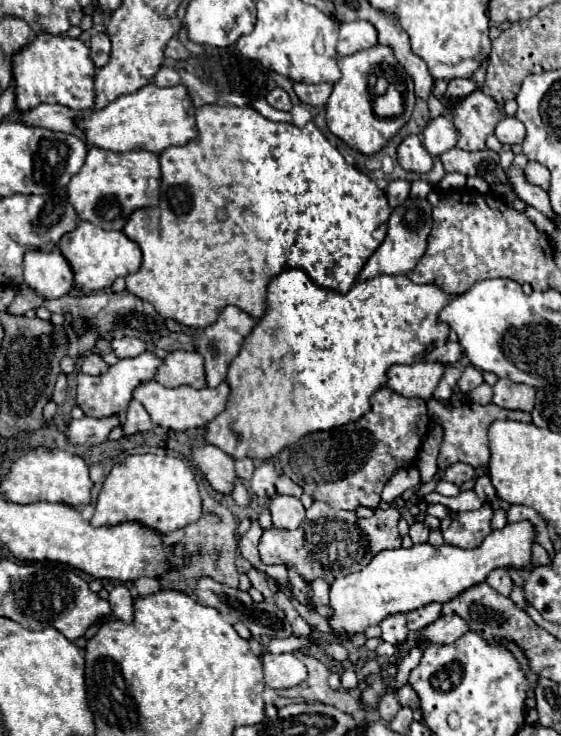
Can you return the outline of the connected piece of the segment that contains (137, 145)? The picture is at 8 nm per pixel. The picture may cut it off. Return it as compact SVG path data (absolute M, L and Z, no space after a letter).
M148 83L134 93L120 95L104 109L78 113L78 127L84 131L84 139L90 147L122 153L134 149L162 153L166 147L186 145L198 135L194 121L194 105L184 85L156 87L154 83Z

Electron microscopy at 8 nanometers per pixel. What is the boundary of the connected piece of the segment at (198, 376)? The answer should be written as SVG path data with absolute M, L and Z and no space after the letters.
M172 351L158 367L154 379L164 387L192 385L196 389L206 387L204 359L196 351Z

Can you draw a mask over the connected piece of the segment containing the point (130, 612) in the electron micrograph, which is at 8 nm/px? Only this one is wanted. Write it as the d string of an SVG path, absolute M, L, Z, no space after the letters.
M118 585L110 591L108 603L112 605L112 615L124 623L132 623L134 619L134 599L128 591L128 587Z

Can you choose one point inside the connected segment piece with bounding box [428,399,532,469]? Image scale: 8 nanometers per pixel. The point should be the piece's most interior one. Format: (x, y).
(466, 427)

